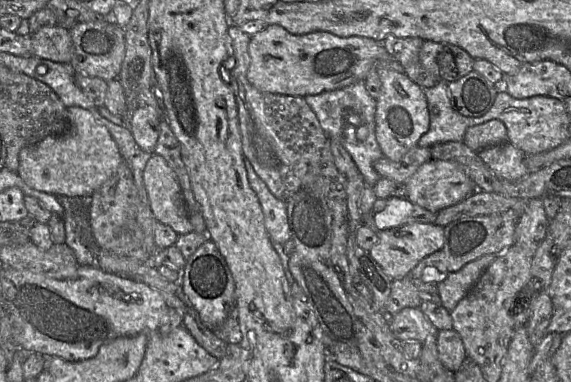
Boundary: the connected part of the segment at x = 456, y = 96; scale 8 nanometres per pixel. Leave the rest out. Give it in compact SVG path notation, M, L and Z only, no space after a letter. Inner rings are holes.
M475 71L448 83L452 107L466 117L479 117L492 107L498 88Z

